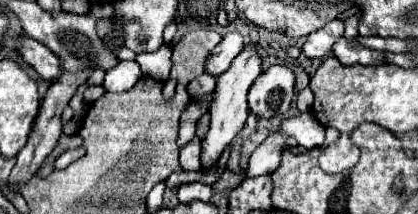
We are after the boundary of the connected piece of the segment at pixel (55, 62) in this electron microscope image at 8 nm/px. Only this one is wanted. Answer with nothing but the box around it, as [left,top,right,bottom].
[17,37,63,81]

